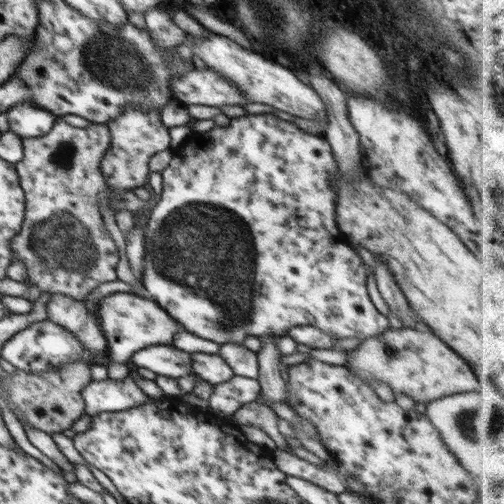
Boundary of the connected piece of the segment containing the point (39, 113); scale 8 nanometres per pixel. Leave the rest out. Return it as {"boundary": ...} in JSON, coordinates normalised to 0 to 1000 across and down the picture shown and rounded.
{"boundary":[[[44,202],[14,220],[20,260],[44,276],[81,272],[105,254],[111,230],[63,202]]]}

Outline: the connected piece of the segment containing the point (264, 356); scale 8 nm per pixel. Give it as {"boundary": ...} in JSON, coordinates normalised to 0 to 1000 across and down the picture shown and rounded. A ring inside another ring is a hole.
{"boundary":[[[520,667],[520,688],[510,698],[514,722],[512,758],[518,766],[520,798],[532,802],[544,798],[565,798],[567,762],[556,746],[560,722],[556,706],[562,702],[548,685],[554,667]]]}

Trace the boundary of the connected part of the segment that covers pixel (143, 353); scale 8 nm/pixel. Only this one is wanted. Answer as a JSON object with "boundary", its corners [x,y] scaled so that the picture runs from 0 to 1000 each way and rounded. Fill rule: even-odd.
{"boundary":[[[294,687],[262,706],[262,722],[337,750],[361,750],[381,738],[377,702],[341,687]]]}

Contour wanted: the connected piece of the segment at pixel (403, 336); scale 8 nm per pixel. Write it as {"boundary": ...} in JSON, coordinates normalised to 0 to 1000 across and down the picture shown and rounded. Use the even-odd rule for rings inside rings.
{"boundary":[[[839,647],[825,653],[772,651],[756,665],[718,675],[706,692],[690,698],[685,726],[730,762],[738,752],[742,760],[766,760],[782,782],[802,780],[823,798],[843,802],[879,786],[944,774],[944,766],[976,762],[972,750],[944,750],[940,734],[897,690]]]}

